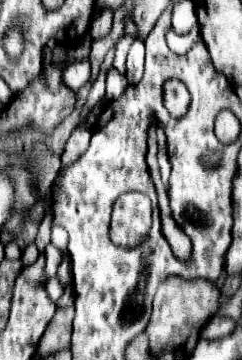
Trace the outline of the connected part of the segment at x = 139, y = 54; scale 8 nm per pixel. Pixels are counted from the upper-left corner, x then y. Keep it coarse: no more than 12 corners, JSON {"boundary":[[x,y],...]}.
{"boundary":[[134,41],[126,61],[126,77],[138,83],[144,71],[144,43]]}

